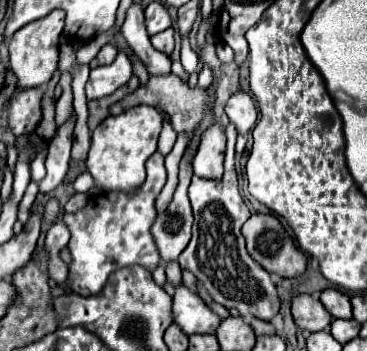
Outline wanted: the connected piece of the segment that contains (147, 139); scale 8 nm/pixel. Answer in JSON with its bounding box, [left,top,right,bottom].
[87,106,161,192]

